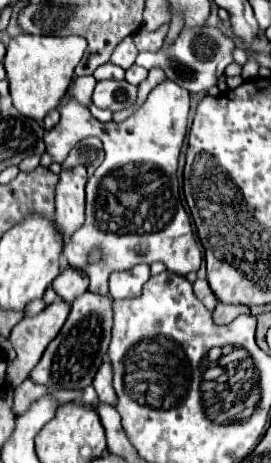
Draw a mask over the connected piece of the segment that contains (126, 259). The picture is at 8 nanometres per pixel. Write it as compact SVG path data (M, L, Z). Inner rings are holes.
M165 78L149 92L143 106L139 110L135 110L133 116L129 116L127 120L123 120L119 124L95 120L85 106L81 106L75 98L69 98L63 106L59 106L59 112L61 112L59 124L53 126L51 130L45 130L47 152L59 164L65 160L65 156L69 154L73 144L77 144L79 140L87 138L87 136L97 136L105 148L105 160L95 170L95 176L89 178L89 182L87 182L85 222L81 228L77 228L73 232L73 236L69 238L69 242L65 242L65 248L63 248L67 262L71 266L87 272L87 276L91 280L89 290L93 290L97 294L109 294L109 288L107 288L109 274L115 270L129 270L137 264L163 262L169 272L175 272L181 276L199 270L203 254L198 240L193 234L191 220L181 204L177 176L175 176L179 150L181 150L181 144L183 144L188 131L189 110L190 93L185 88L177 86L173 80ZM95 248L101 252L101 260L89 262L89 254Z

